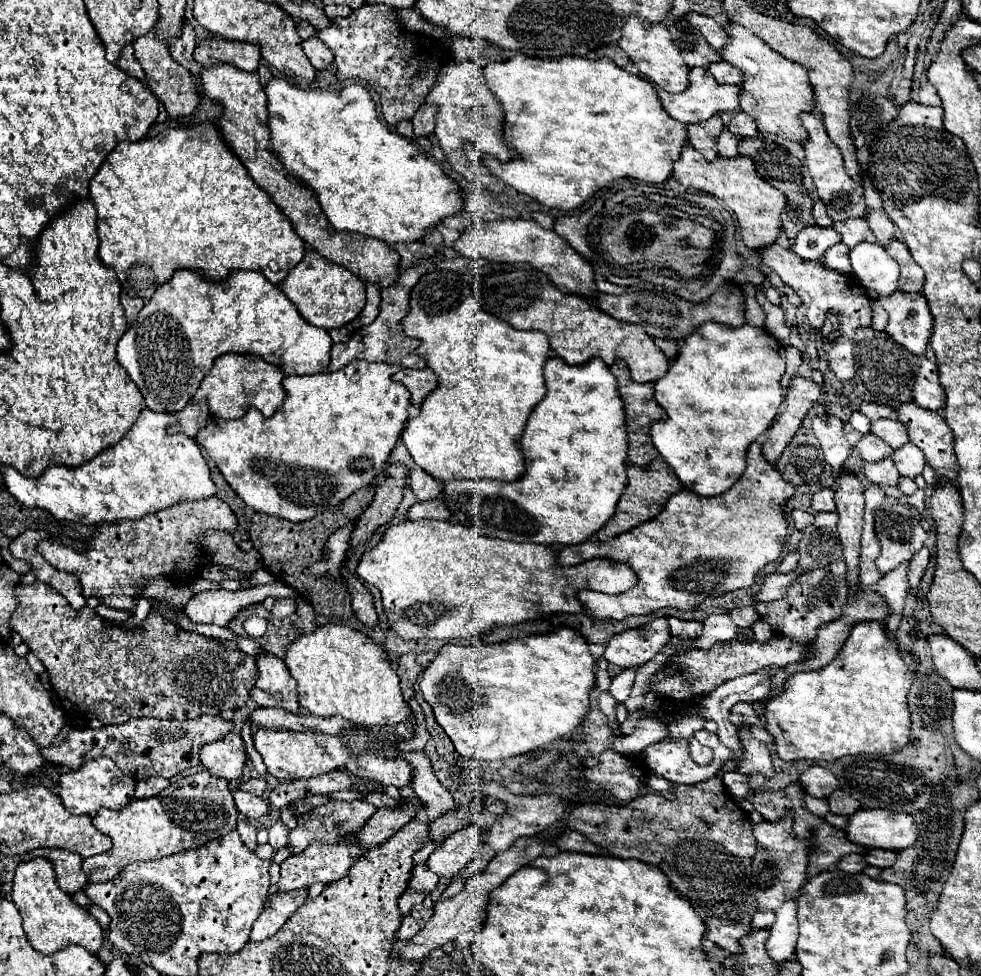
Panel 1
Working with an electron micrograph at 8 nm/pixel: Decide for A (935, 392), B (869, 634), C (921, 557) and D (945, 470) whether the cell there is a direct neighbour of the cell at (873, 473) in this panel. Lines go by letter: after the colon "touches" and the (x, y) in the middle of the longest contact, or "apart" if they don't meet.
A: apart
B: apart
C: apart
D: apart

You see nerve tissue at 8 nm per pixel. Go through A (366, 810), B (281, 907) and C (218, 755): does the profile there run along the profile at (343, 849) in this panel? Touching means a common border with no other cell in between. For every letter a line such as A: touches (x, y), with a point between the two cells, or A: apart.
A: touches (324, 842)
B: touches (293, 890)
C: apart

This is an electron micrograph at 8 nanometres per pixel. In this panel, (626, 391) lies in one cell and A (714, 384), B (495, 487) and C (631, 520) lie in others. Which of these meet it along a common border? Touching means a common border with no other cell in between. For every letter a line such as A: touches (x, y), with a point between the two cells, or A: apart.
A: touches (656, 421)
B: touches (625, 412)
C: touches (644, 466)

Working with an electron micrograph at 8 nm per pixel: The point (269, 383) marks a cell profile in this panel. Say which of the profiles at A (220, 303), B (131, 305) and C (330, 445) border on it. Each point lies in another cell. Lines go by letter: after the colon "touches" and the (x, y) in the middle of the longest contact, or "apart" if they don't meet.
A: touches (240, 354)
B: apart
C: touches (255, 407)

